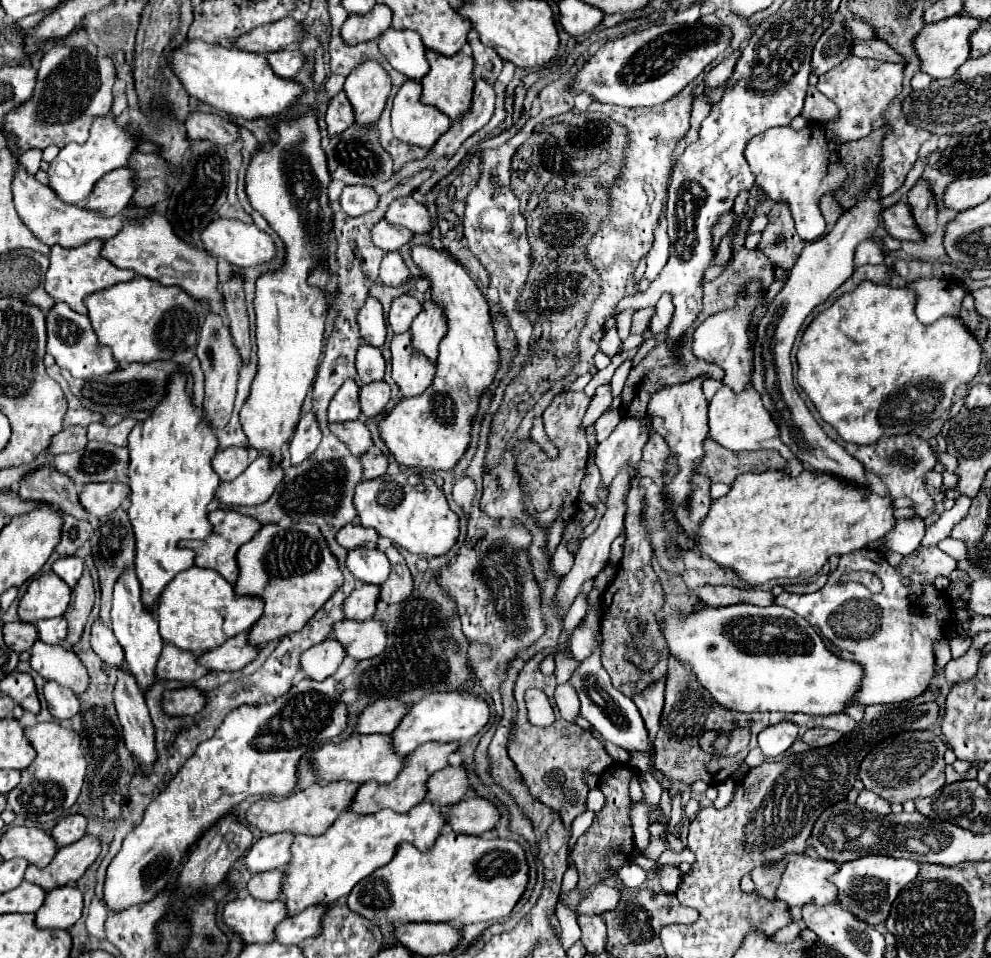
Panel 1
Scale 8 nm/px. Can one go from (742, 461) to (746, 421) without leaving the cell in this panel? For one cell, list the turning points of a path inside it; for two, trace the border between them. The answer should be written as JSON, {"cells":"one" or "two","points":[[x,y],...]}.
{"cells":"two","points":[[711,440],[733,452],[776,450],[783,455],[783,458],[788,460]]}

